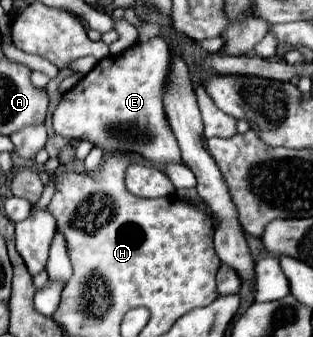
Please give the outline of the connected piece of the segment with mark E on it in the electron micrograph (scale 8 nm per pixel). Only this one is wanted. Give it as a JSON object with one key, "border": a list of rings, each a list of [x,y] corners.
{"border":[[[153,39],[145,45],[137,43],[117,57],[107,57],[99,61],[71,91],[63,93],[53,111],[53,131],[65,139],[89,141],[103,153],[137,153],[161,167],[181,163],[181,151],[175,135],[169,129],[165,107],[163,107],[163,85],[167,85],[171,69],[171,49],[167,41]]]}

